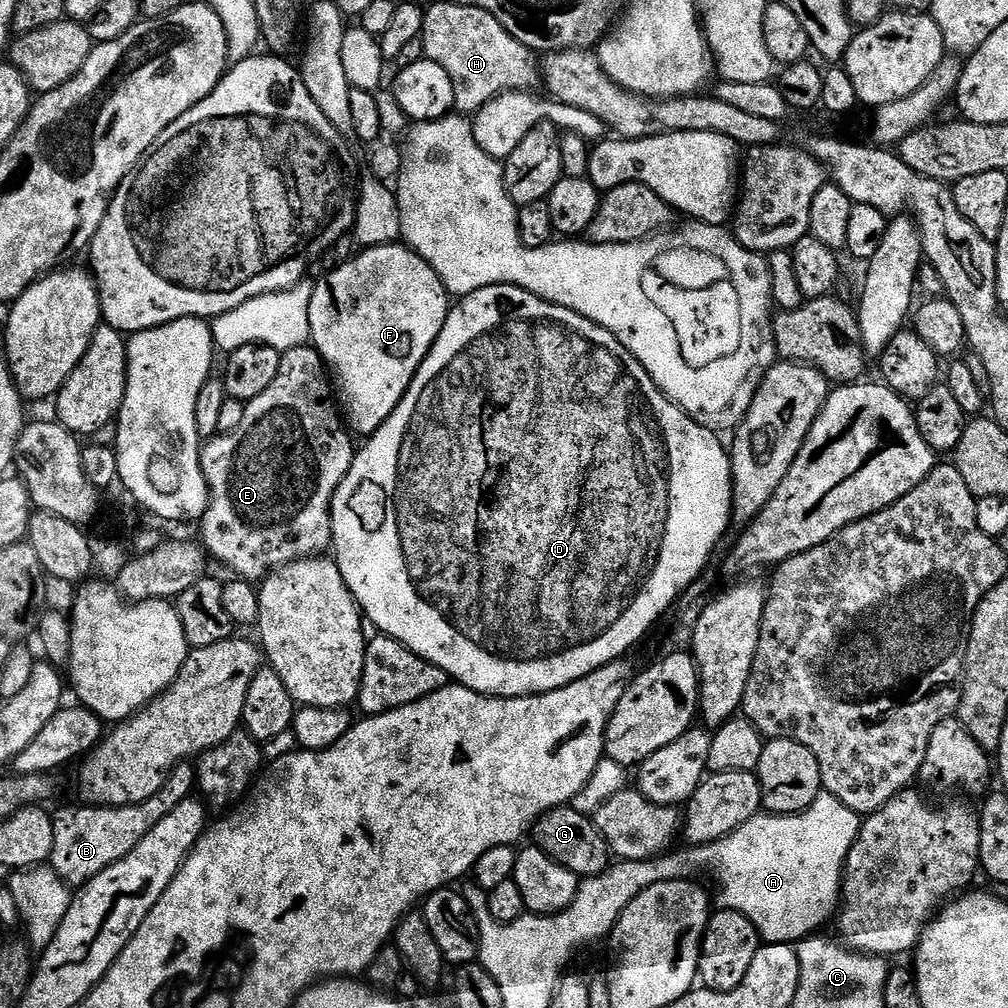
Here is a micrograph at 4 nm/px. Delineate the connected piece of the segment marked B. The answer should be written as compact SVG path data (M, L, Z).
M192 762L180 764L172 772L172 777L150 798L141 804L131 804L125 808L105 808L103 806L79 806L80 808L60 808L52 816L54 826L54 850L50 867L58 873L69 886L87 885L102 870L106 870L114 862L126 858L142 838L166 814L174 810L183 800L189 799L197 787L196 782L197 765Z

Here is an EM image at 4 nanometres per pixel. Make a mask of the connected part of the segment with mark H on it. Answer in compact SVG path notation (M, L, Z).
M436 2L432 7L429 7L427 11L424 12L424 30L422 33L423 41L423 55L427 59L438 62L438 66L442 66L442 70L446 70L446 74L450 74L450 78L454 82L454 98L456 99L456 108L459 109L461 113L464 114L475 114L480 111L482 106L489 104L496 96L501 96L504 92L514 92L517 90L528 90L533 86L532 83L537 83L538 80L538 68L534 63L532 64L532 59L534 59L533 53L524 45L522 42L518 42L511 36L511 34L504 29L502 22L498 22L498 18L494 18L494 14L490 14L486 10L481 8L475 8L474 6L466 6L462 2L456 2L456 4L441 4L441 2Z

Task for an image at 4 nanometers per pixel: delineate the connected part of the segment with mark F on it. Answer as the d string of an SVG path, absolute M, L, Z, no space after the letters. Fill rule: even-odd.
M403 243L374 245L358 252L325 280L315 281L310 298L310 344L320 353L334 381L347 427L357 437L367 438L394 414L420 364L439 338L450 309L450 293L430 265Z

